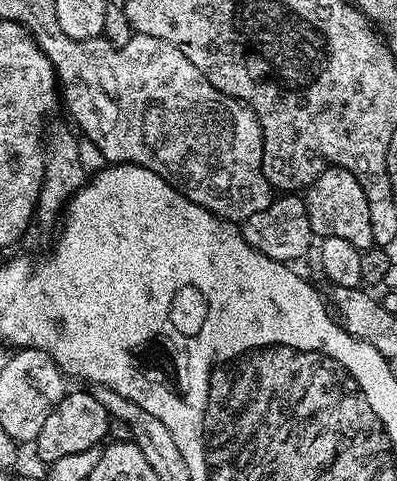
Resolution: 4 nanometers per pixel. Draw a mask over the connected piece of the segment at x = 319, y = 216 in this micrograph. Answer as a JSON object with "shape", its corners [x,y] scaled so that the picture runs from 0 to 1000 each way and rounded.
{"shape":[[[824,347],[814,360],[781,374],[778,391],[766,395],[763,416],[773,430],[773,455],[783,455],[783,472],[801,495],[841,491],[874,497],[907,522],[942,516],[940,482],[935,480],[935,430],[924,422],[924,405],[884,364],[884,356]]]}

